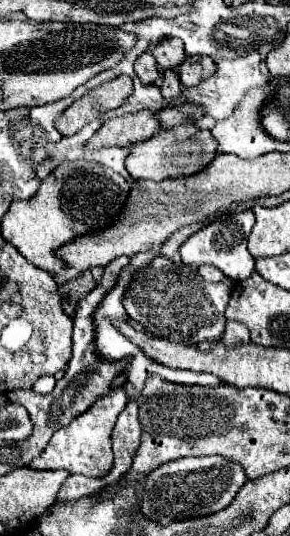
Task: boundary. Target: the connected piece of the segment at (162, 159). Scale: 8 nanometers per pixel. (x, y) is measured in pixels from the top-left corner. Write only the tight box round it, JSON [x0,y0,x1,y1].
[126,123,218,181]

